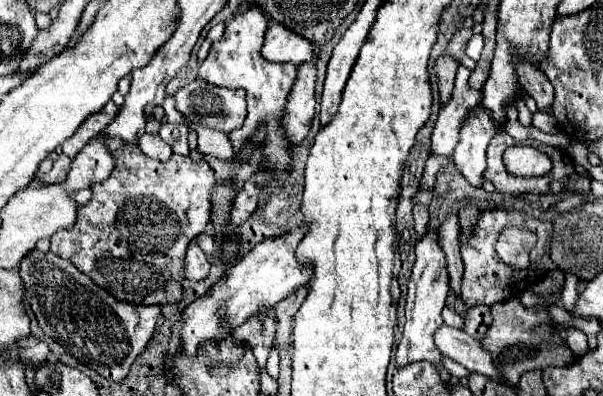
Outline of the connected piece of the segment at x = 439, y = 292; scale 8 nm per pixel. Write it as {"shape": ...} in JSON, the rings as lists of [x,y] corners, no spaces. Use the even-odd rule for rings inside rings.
{"shape":[[[427,232],[415,246],[417,260],[413,264],[413,274],[409,280],[409,290],[407,290],[407,306],[405,306],[405,328],[403,328],[403,338],[397,346],[395,362],[397,366],[407,366],[411,362],[421,362],[427,360],[431,364],[441,362],[441,354],[435,348],[433,342],[433,332],[443,324],[441,320],[441,310],[445,308],[445,298],[449,292],[449,280],[447,280],[447,270],[445,270],[445,254],[439,250],[437,244],[437,234]]]}

